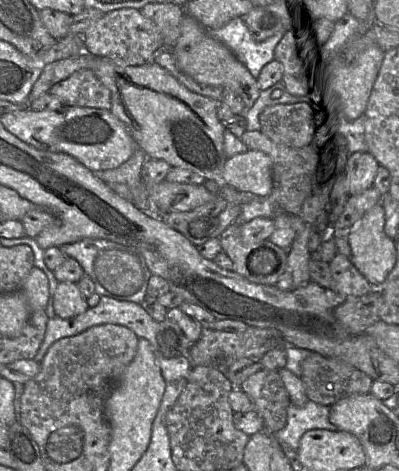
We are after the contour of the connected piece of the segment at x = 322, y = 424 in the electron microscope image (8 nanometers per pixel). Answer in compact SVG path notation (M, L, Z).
M308 400L304 407L288 407L287 424L275 434L280 446L298 450L302 436L310 430L336 431L338 428L329 420L330 406Z

